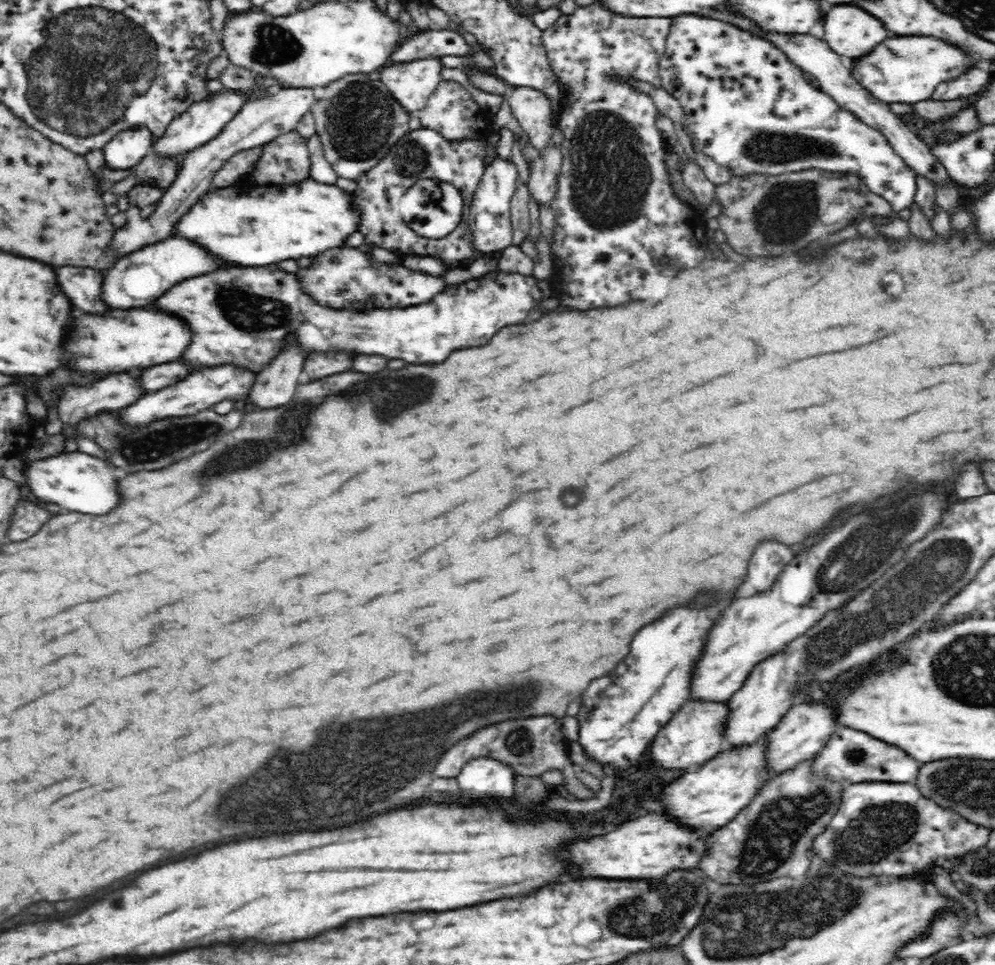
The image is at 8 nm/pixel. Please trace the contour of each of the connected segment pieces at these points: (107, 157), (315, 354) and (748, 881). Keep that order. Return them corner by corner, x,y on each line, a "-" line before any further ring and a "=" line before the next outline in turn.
145,128
120,131
101,148
105,166
112,170
136,167
151,152
153,138
=
308,350
304,376
308,380
318,380
330,374
338,374
344,370
352,370
358,352
338,352
338,350
=
806,762
792,771
766,779
728,824
703,835
704,852
698,866
710,880
724,885
753,886
787,877
799,879
815,862
811,846
838,808
842,783
811,775

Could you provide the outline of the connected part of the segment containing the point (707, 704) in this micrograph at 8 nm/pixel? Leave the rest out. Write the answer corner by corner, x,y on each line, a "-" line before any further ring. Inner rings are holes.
691,697
683,706
673,713
673,717
658,731
656,738
652,740
648,754
654,766
660,768
686,768
697,767
705,763
712,756
716,756
722,750
722,742
719,738
719,725
725,715
725,703
716,702
702,697

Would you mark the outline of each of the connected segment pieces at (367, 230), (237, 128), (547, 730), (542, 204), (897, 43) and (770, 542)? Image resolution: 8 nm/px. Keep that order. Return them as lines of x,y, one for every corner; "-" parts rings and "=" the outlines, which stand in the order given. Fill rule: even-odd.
422,127
408,131
397,140
392,152
388,152
355,180
356,189
350,193
350,202
352,202
350,207
357,216
356,230
364,236
366,244
386,248
402,257
428,256
438,260
444,270
464,270
480,258
496,258
499,252
486,252
477,247
473,228
470,228
468,221
469,204
488,164
486,158
488,158
488,145
484,136
448,139
434,128
-
424,179
436,179
454,185
463,200
458,224
441,237
420,235
404,221
400,210
399,200
404,193
=
282,88
277,94
266,96
262,100
246,100
242,103
238,112
235,112
216,138
209,140
189,155
185,155
176,178
164,190
162,198
158,200
158,208
148,218
142,217
140,208
126,207
126,222
120,228
114,229
112,236
105,244
105,252
109,254
109,258
117,260
129,252
170,236
172,223
188,205
197,201
201,194
208,191
213,175
222,168
230,156
256,145
270,143
278,136
295,131
302,118
310,113
312,106
318,102
320,94
319,89
313,88
=
542,713
536,716
524,716
524,718
512,718
488,724
484,728
478,728
478,732
472,732
470,736
460,738
452,748
444,752
440,762
436,764
436,774
440,778
454,778
462,770
462,765
468,760
480,757
498,760
510,768
514,777
541,777
548,771
558,771
562,774
561,784
570,784
570,792
574,796
590,794
590,788
584,786
584,782
576,776
573,763
564,756
564,749
568,748
568,740
560,732
561,719
554,714
=
556,130
550,138
546,154
540,154
532,160
529,168
530,178
526,187
540,210
552,207
552,200
557,192
555,176
558,175
561,163
561,151
559,150
561,140
562,135
=
893,36
886,37
870,54
852,66
862,86
886,103
914,104
926,100
937,84
952,82
978,66
976,53
966,45
939,36
=
764,538
756,542
750,558
748,558
748,572
744,582
750,582
756,590
768,588
772,580
780,574
784,564
790,562
794,552
792,548
776,538

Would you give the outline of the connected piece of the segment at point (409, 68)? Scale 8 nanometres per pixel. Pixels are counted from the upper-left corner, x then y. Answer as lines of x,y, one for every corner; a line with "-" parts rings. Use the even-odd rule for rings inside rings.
430,55
429,57
420,57
411,61
399,63
389,63
381,70
381,79
386,83
388,90
408,109
412,112
426,106
428,97
437,88
440,82
444,81
442,72
447,68
442,61
441,56

